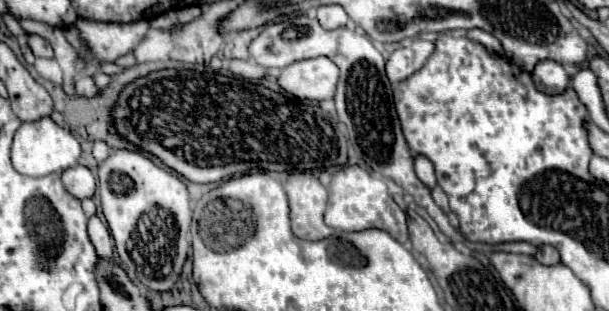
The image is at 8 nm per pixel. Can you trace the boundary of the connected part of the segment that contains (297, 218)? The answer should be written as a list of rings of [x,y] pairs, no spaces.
[[[293,173],[285,183],[291,207],[291,231],[299,239],[319,241],[335,233],[323,221],[327,207],[327,189],[313,175]]]

